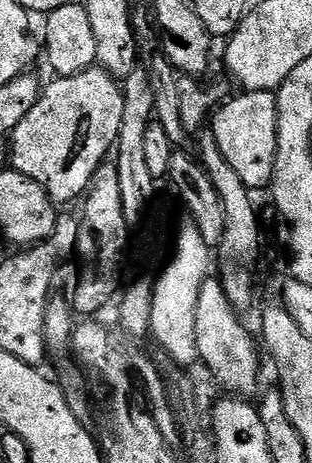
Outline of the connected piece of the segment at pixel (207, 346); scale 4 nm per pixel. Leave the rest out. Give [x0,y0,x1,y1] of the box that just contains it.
[195,276,261,399]

